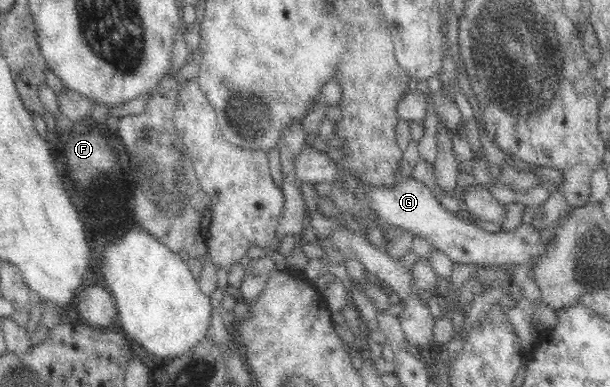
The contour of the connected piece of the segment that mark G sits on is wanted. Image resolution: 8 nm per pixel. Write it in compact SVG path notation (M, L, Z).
M403 178L394 187L388 189L369 189L363 191L364 200L371 205L381 222L395 228L401 228L427 239L432 246L444 252L457 264L507 265L524 267L528 263L535 266L546 255L546 244L541 240L540 232L529 224L521 223L516 230L502 231L499 234L488 233L479 227L466 223L463 219L443 208L432 190L415 178Z

